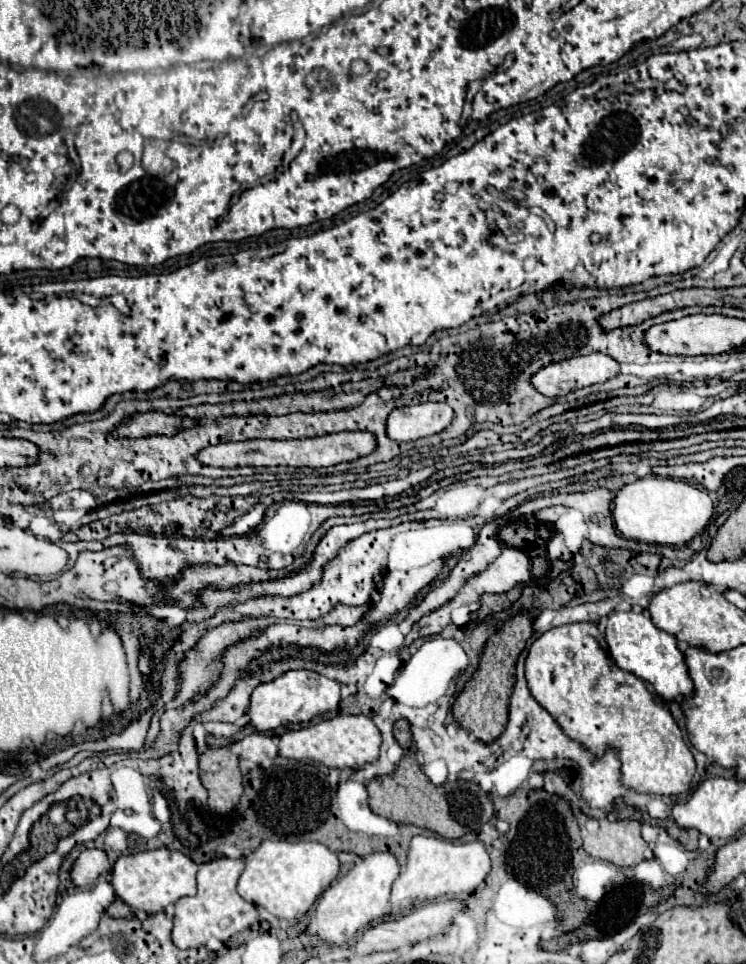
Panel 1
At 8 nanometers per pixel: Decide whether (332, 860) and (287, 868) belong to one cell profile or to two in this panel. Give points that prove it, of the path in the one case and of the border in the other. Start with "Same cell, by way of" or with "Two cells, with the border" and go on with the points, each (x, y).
Same cell, by way of (309, 869)

